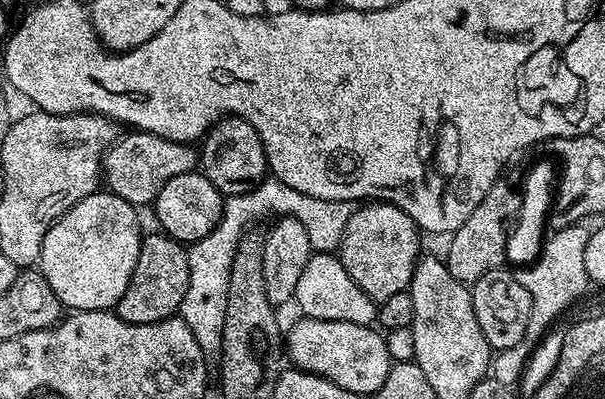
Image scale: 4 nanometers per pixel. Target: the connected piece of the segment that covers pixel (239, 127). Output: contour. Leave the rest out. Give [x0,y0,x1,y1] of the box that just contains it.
[198,115,269,195]

